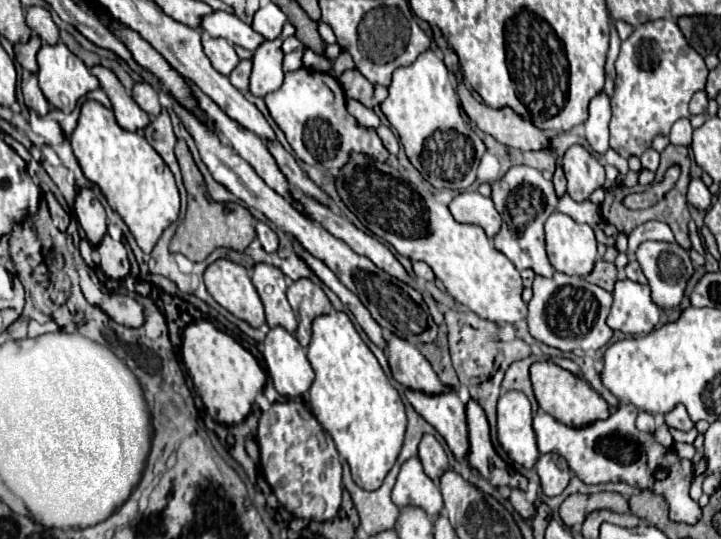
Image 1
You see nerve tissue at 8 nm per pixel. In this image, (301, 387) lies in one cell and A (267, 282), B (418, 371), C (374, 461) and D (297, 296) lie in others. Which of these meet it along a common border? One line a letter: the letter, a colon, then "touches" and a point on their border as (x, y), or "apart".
A: touches (283, 328)
B: apart
C: touches (311, 368)
D: touches (299, 342)

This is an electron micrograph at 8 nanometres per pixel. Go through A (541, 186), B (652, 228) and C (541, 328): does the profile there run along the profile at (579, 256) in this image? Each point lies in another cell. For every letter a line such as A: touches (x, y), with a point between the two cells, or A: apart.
A: touches (544, 241)
B: apart
C: touches (569, 274)

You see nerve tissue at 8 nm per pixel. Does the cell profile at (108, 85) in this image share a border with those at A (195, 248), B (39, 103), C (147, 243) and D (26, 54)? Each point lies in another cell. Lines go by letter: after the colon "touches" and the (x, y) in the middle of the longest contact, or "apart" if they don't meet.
A: apart
B: apart
C: touches (120, 126)
D: apart

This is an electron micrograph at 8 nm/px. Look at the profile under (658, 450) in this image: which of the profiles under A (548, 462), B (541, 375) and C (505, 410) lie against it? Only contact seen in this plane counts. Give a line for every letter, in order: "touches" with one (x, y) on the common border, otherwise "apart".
A: touches (561, 456)
B: touches (573, 426)
C: touches (535, 435)

